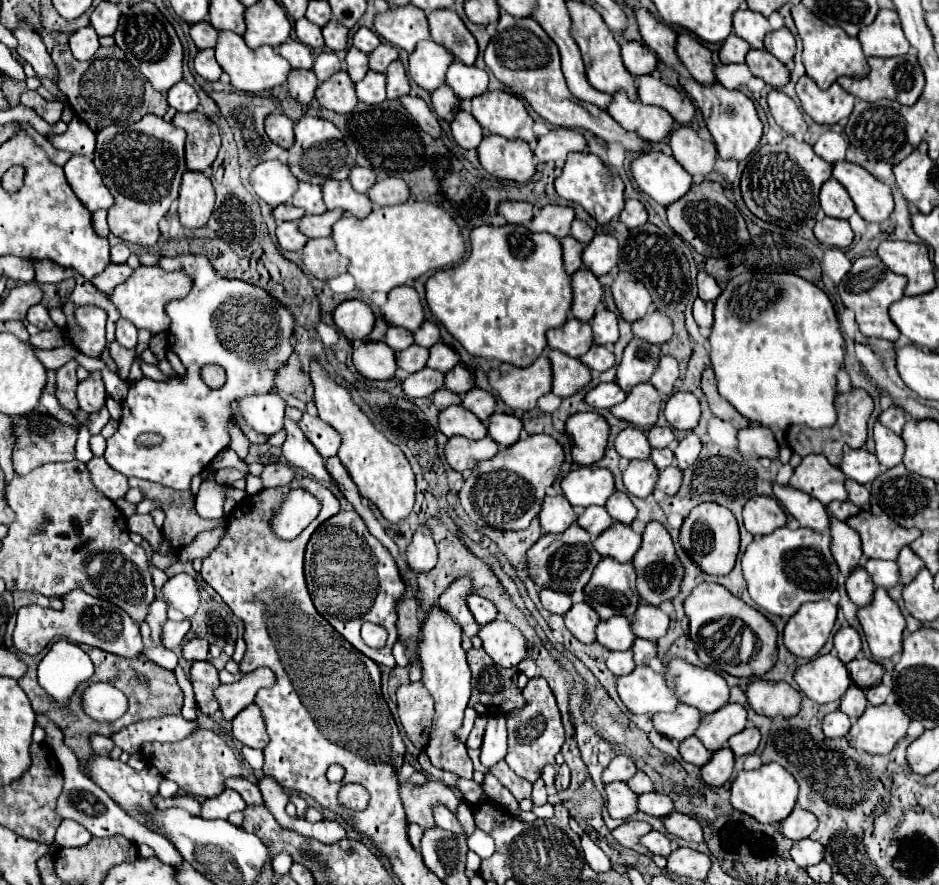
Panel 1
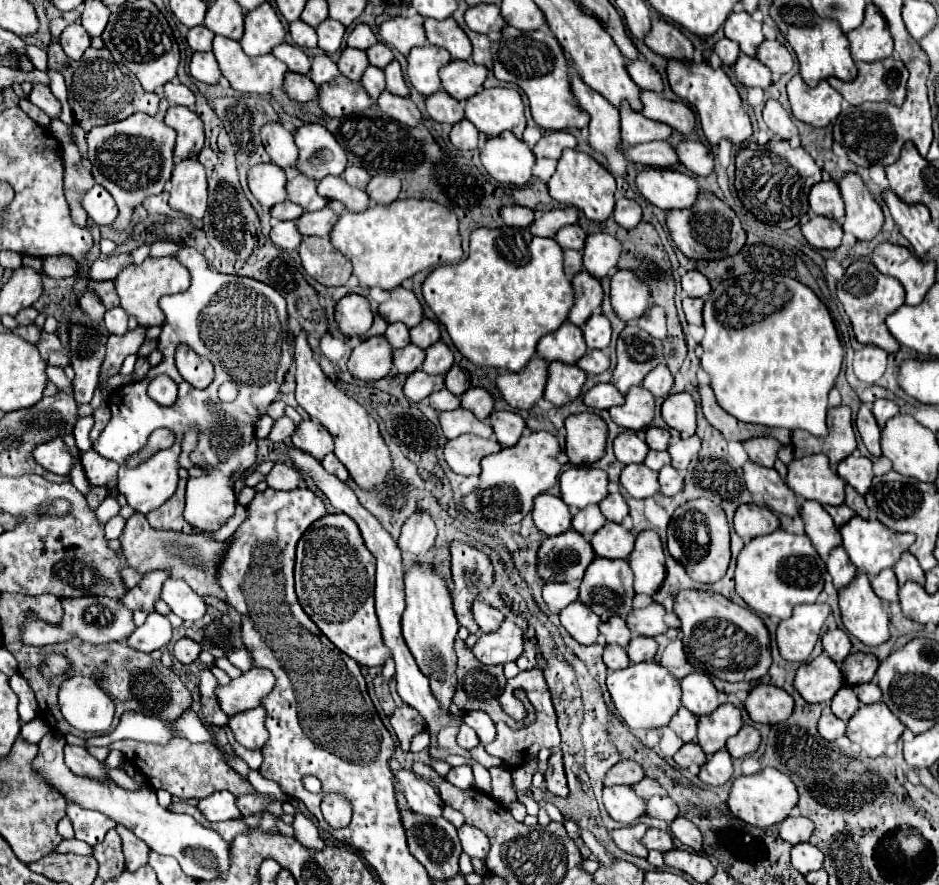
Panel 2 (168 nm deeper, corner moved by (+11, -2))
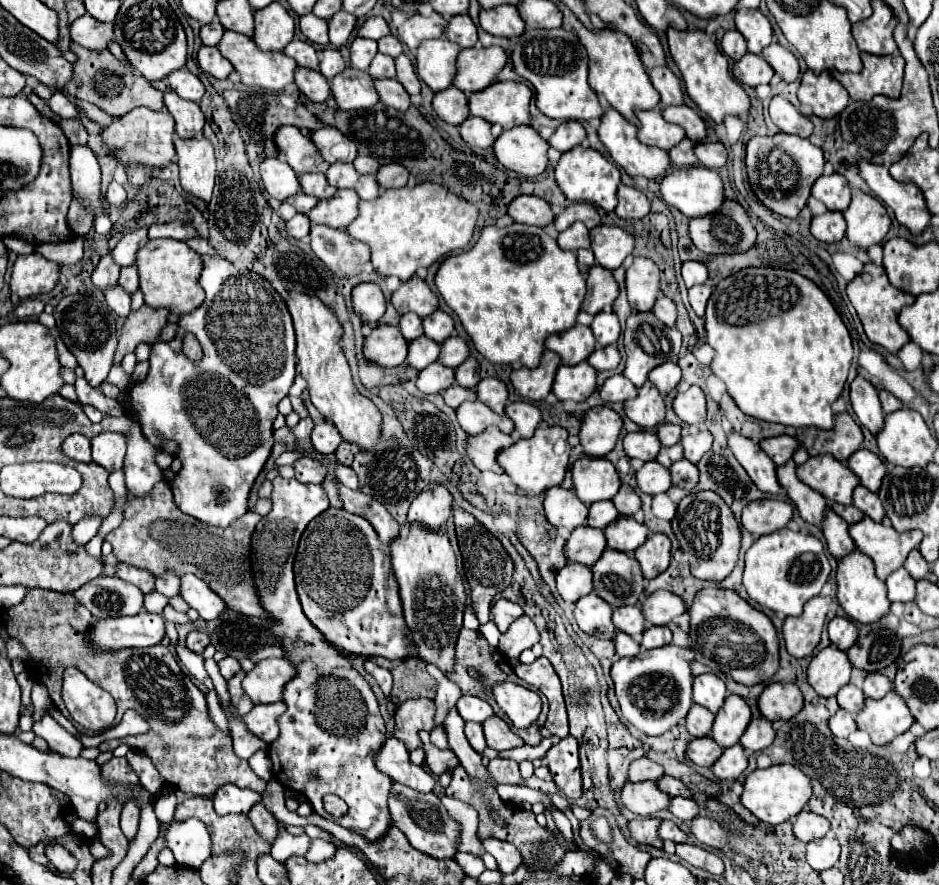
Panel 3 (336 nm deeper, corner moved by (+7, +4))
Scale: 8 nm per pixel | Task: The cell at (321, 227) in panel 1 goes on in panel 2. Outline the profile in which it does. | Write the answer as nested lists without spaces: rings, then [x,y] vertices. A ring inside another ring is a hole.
[[[329,201],[325,209],[319,211],[307,211],[297,219],[297,229],[301,235],[317,235],[317,237],[329,237],[333,225],[345,211],[345,205],[341,201]]]

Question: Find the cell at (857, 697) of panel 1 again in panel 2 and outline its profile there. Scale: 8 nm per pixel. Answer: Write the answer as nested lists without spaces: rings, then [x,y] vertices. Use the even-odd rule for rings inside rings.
[[[843,685],[839,689],[839,693],[831,699],[831,709],[843,721],[849,721],[853,717],[853,713],[859,709],[859,699],[853,685]]]

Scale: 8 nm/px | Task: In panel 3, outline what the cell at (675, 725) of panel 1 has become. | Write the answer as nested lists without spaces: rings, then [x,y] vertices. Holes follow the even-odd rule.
[[[693,705],[693,707],[689,709],[687,717],[685,717],[685,721],[687,721],[685,727],[687,727],[687,731],[689,731],[693,737],[705,737],[705,735],[709,735],[709,731],[711,731],[713,719],[715,719],[715,715],[713,715],[709,709],[705,709],[705,707],[701,707],[701,705]]]

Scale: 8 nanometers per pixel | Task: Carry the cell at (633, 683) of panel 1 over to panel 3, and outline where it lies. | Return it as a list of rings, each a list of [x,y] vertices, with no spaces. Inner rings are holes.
[[[665,645],[661,649],[641,651],[633,659],[617,659],[611,667],[611,677],[615,681],[615,695],[621,703],[625,719],[635,725],[645,735],[661,735],[685,719],[691,699],[693,675],[689,663],[679,657],[679,647]]]

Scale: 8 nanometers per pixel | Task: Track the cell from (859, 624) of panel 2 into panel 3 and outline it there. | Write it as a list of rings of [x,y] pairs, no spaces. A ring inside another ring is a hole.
[[[857,549],[839,561],[837,569],[837,599],[843,611],[851,621],[873,625],[889,613],[889,599],[885,583],[875,575],[873,561],[867,555],[861,555]]]

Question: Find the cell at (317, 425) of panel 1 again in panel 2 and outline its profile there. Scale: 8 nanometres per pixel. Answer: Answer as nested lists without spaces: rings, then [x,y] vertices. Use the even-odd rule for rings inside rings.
[[[301,421],[291,437],[293,445],[311,453],[315,459],[323,459],[327,453],[333,451],[333,439],[331,433],[317,421]]]

